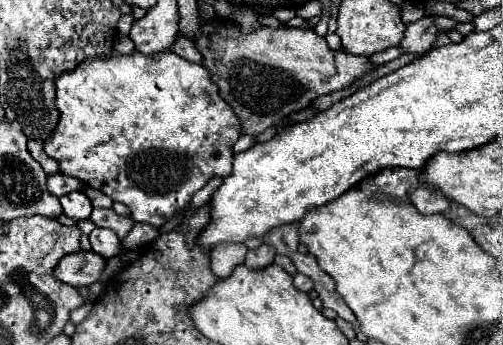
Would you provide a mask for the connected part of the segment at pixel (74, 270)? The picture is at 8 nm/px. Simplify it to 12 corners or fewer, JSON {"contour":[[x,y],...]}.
{"contour":[[93,251],[65,255],[55,277],[73,287],[99,279],[105,259]]}

